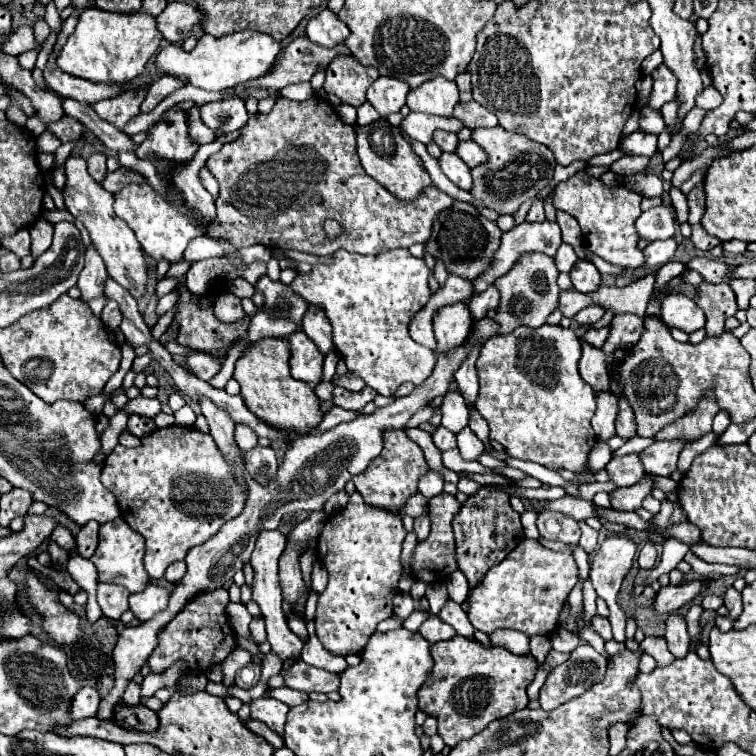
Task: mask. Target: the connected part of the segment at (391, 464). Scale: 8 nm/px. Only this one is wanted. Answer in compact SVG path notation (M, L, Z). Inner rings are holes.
M389 430L385 432L385 446L381 450L381 456L371 460L369 468L357 476L353 476L357 492L363 496L363 500L371 506L385 508L391 512L401 512L403 502L417 492L419 478L429 470L425 456L421 448L407 438L403 430Z

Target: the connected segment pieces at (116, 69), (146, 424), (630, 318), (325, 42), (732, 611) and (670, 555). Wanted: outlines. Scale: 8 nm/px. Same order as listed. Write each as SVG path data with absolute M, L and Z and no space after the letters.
M91 8L79 16L75 32L67 38L55 62L65 74L95 84L129 84L145 70L145 64L155 56L159 44L161 34L153 16L147 16L145 12L117 14Z
M129 416L129 422L127 422L127 430L133 434L133 436L143 436L145 432L153 432L155 430L155 422L151 418L145 418L145 416Z
M633 314L613 316L609 338L607 338L607 342L605 342L605 346L601 350L611 358L617 346L621 346L621 344L637 344L643 330L645 330L643 316L633 316Z
M327 8L321 10L307 24L307 38L325 48L333 48L345 42L347 36L349 36L349 28Z
M733 586L731 588L727 588L727 592L725 592L725 606L727 606L727 610L729 610L729 618L731 620L737 620L737 616L741 614L741 610L743 610L743 602L741 602L741 592L737 592Z
M673 536L667 538L667 540L663 542L661 562L659 562L657 568L651 570L651 574L649 574L647 580L645 580L645 586L649 586L651 582L655 582L661 574L669 574L669 572L683 560L685 552L689 552L689 546L687 546L687 544L683 544L681 540L677 540L677 538L673 538Z

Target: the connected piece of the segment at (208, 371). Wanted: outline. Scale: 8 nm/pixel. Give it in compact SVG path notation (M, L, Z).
M191 354L187 356L187 364L197 378L209 382L221 370L223 360L217 360L215 356L209 356L209 354Z

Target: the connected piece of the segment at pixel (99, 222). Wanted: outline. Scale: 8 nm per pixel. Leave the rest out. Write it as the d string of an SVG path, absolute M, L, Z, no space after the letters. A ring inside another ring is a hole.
M69 156L65 162L65 172L67 172L67 184L63 188L63 198L67 210L75 218L79 218L89 230L93 244L97 246L99 254L107 264L109 276L117 280L123 288L127 288L135 300L139 300L145 294L145 286L147 286L147 260L131 228L121 218L117 218L113 210L113 194L103 190L103 186L89 176L87 162L81 156Z

